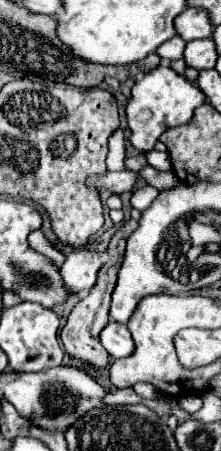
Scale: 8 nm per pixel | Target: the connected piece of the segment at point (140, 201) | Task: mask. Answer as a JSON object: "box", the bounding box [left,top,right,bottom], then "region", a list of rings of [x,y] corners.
{"box":[130,185,160,211],"region":[[[144,185],[144,187],[136,189],[136,191],[132,191],[130,203],[132,203],[134,209],[144,211],[144,209],[148,209],[148,207],[152,205],[152,201],[158,197],[158,193],[160,193],[158,189],[154,189],[154,187],[150,187],[150,185]]]}

